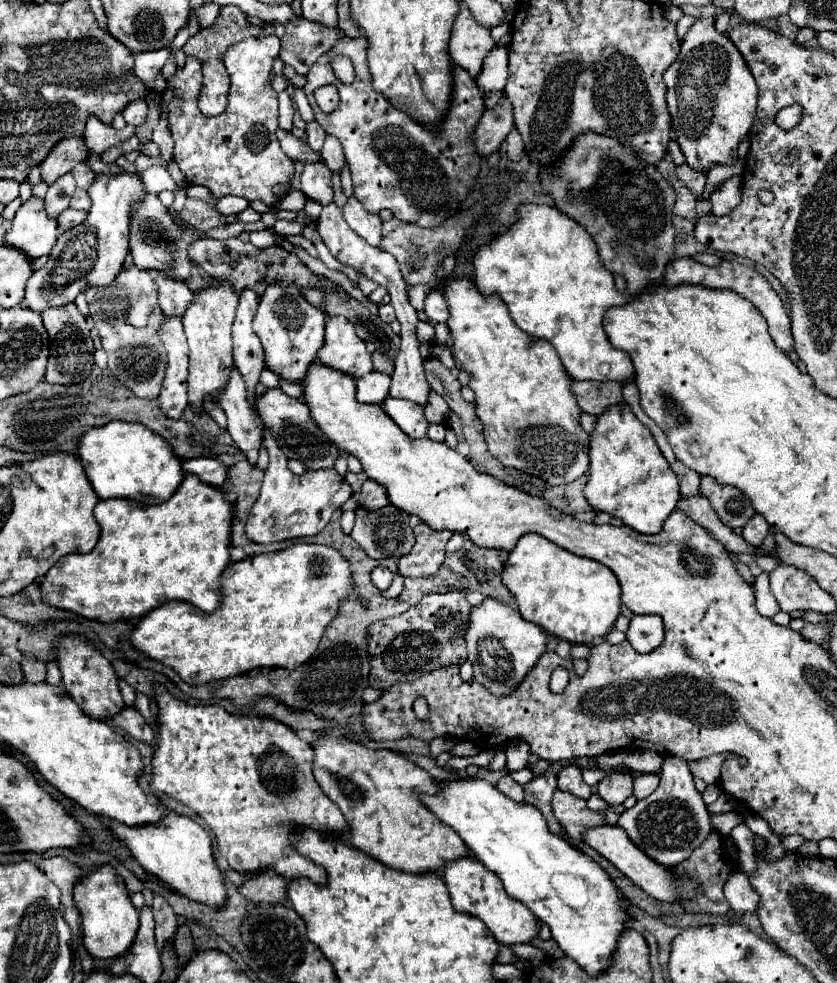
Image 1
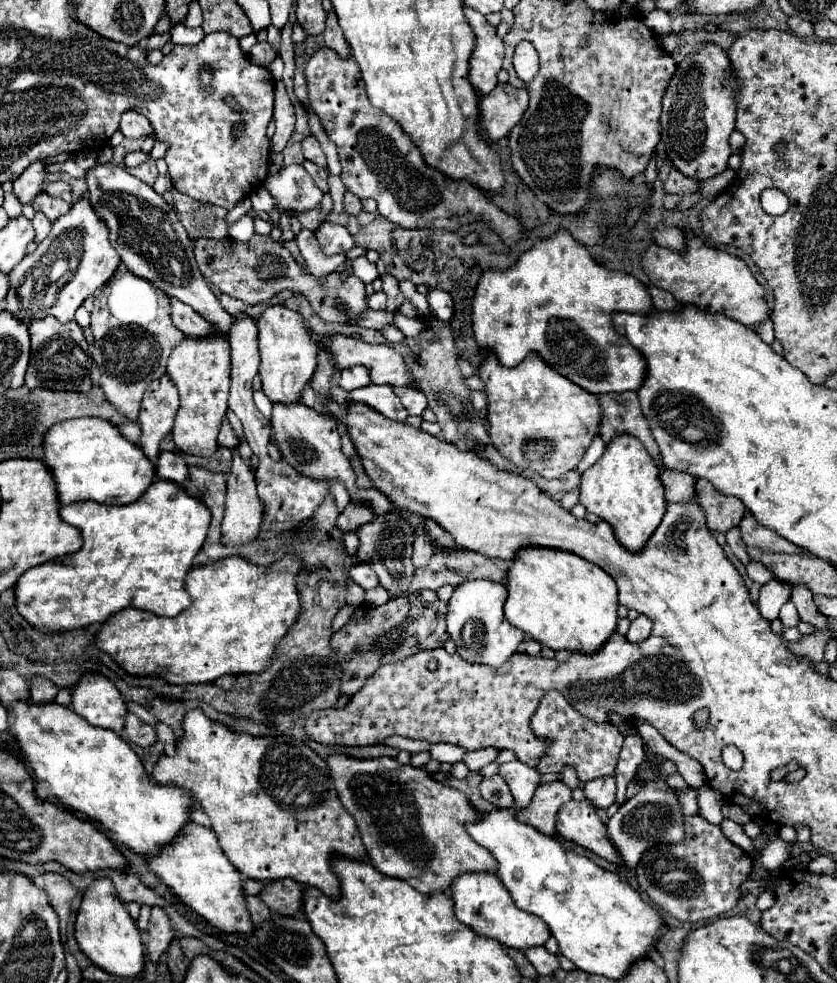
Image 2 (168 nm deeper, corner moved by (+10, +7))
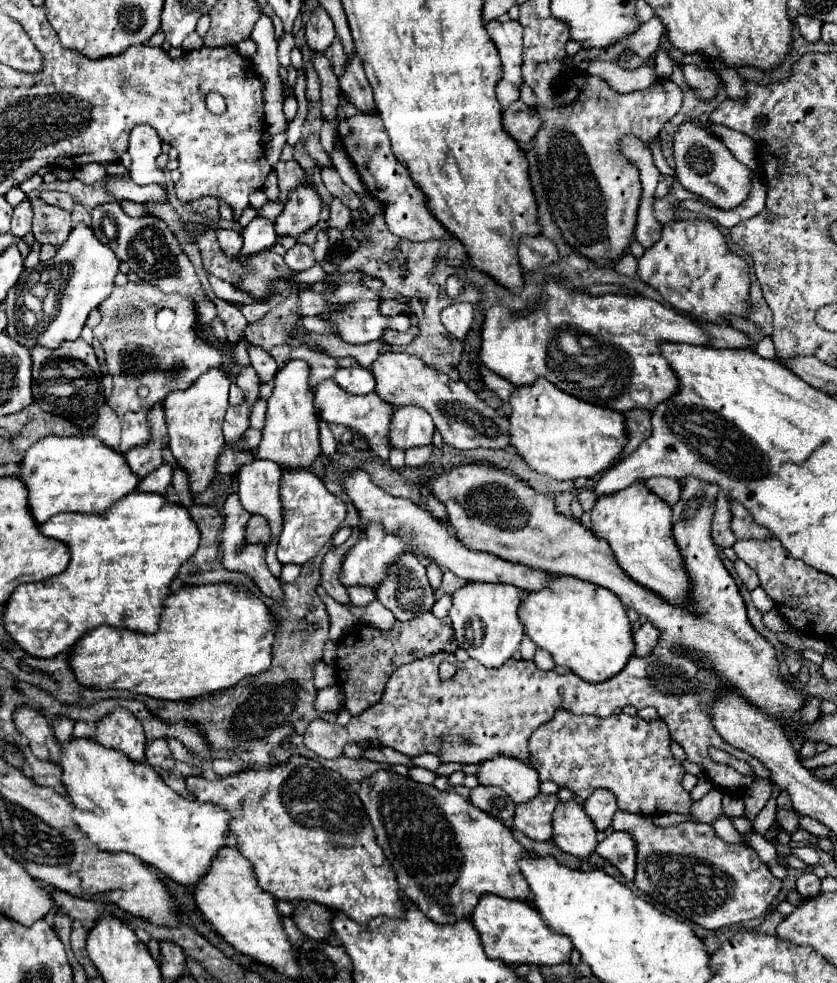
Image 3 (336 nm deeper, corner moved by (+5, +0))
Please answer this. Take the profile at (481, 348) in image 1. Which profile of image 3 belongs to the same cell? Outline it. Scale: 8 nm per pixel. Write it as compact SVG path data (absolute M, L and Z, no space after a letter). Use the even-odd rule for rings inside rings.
M546 378L516 386L510 396L510 406L510 442L516 454L522 456L534 472L554 480L592 478L596 472L614 464L626 444L624 416L620 412L576 400L576 396L562 392Z

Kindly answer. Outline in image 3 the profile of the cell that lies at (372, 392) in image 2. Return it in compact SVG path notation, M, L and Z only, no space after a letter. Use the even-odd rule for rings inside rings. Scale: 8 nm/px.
M324 380L314 390L314 406L316 406L316 412L322 420L326 420L330 424L332 422L344 424L350 430L360 432L366 438L366 442L374 454L380 456L384 461L389 459L390 424L392 424L394 406L388 404L386 400L380 400L380 396L376 396L376 392L370 392L366 396L352 396L352 394L344 392L336 382Z

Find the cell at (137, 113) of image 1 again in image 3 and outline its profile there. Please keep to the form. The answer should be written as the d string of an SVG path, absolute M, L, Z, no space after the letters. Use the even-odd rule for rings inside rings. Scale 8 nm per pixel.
M136 126L130 132L128 154L132 156L130 176L136 184L164 184L164 172L156 166L156 156L160 154L162 140L156 136L154 128Z

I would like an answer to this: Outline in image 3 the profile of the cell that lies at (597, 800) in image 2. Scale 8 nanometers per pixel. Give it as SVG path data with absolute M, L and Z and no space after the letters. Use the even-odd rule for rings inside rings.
M598 788L592 792L592 796L586 800L584 810L592 818L596 830L606 830L612 824L614 812L618 810L616 796L608 788Z

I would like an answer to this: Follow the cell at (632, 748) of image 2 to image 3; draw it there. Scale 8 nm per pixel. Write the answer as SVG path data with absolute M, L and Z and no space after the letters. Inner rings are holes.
M618 810L612 828L628 830L636 840L636 886L654 902L706 930L762 916L780 892L780 880L758 858L754 848L726 844L714 834L710 824L686 822L672 828L658 828L650 816Z

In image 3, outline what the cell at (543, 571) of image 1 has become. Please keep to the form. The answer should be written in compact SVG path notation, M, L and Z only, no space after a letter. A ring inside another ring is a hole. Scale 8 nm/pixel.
M552 576L546 588L528 592L520 602L518 618L538 648L550 652L558 666L570 668L588 682L612 678L634 652L632 624L620 598L606 588L574 576Z

